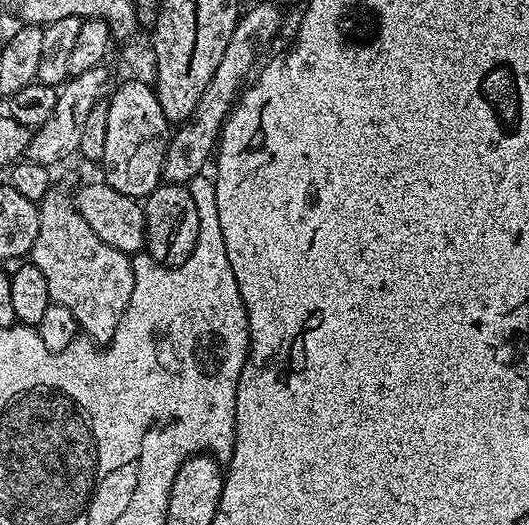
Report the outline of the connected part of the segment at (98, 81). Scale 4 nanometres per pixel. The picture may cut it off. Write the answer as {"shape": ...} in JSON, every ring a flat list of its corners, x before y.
{"shape":[[99,67,92,71,84,71,84,75,73,75,58,89,56,111,52,111,52,119,48,119,48,123,33,130,24,154,25,160,47,167,55,167,54,165,60,164,65,157,75,156,78,153,80,134,84,132,88,111,92,111,96,103,103,100,107,92,104,70,105,68]]}

